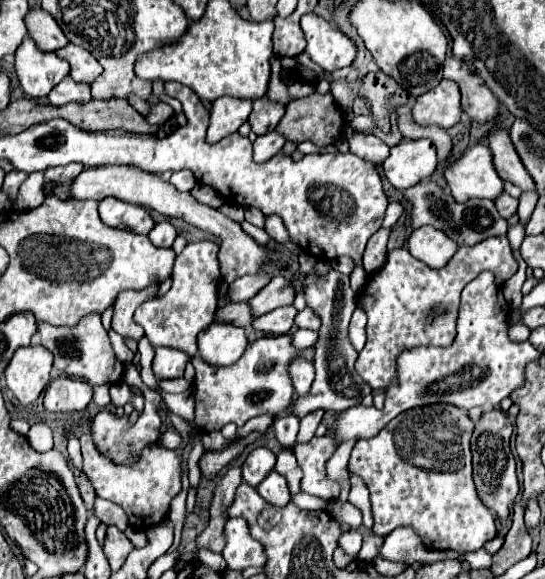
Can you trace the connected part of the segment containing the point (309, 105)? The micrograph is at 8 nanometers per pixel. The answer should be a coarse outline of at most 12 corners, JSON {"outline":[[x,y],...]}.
{"outline":[[332,94],[298,98],[276,130],[292,142],[334,144],[344,114]]}

